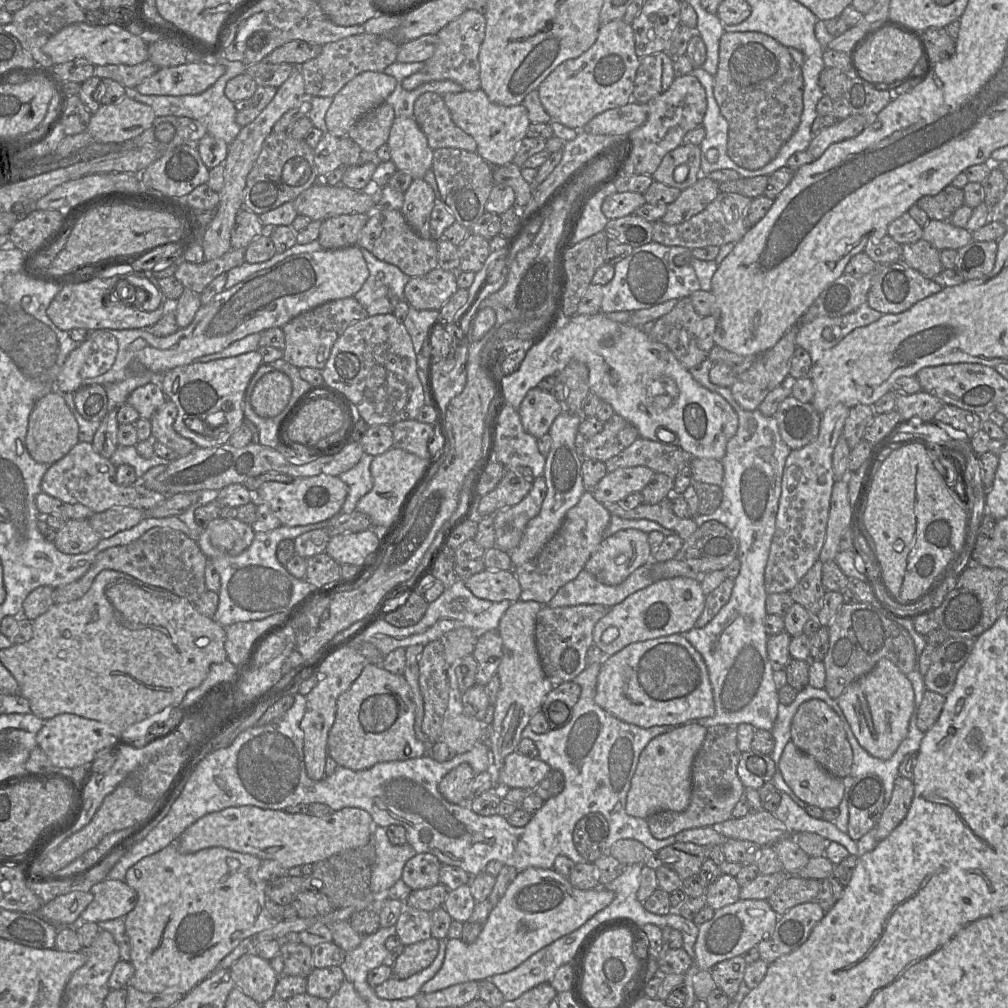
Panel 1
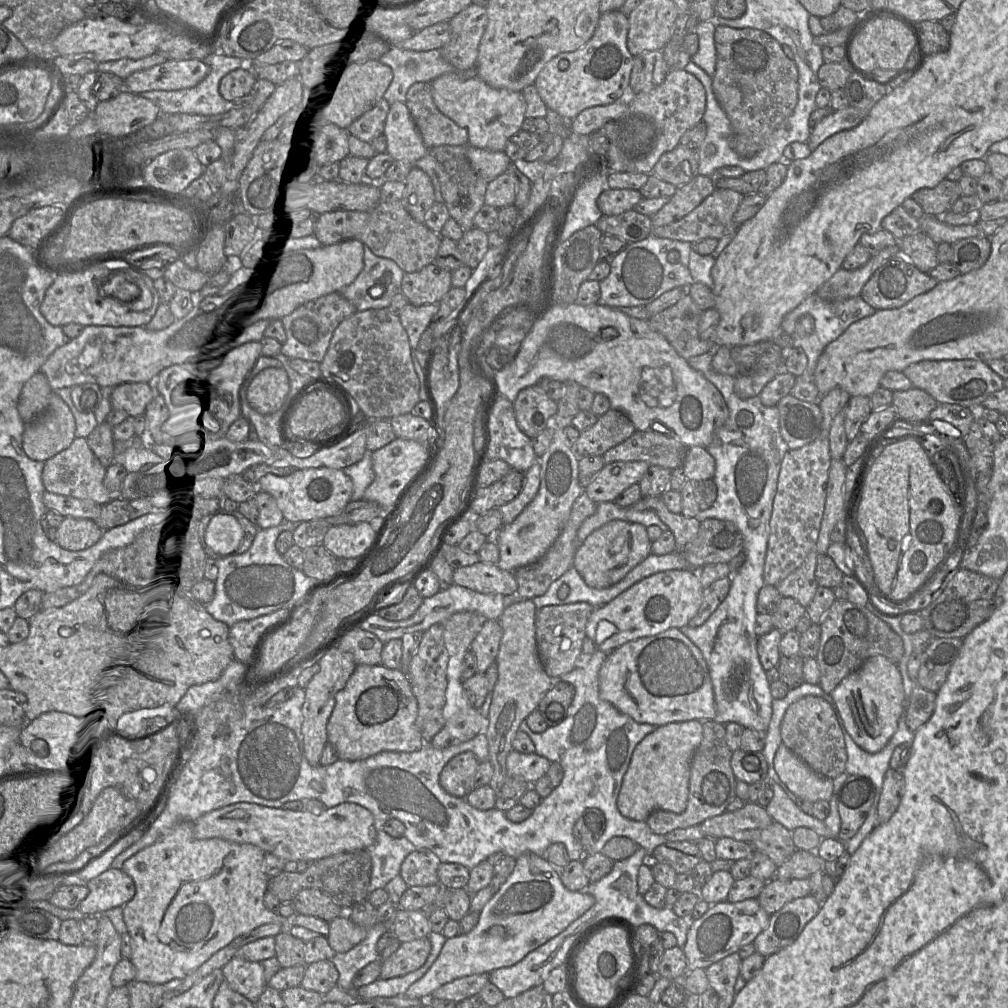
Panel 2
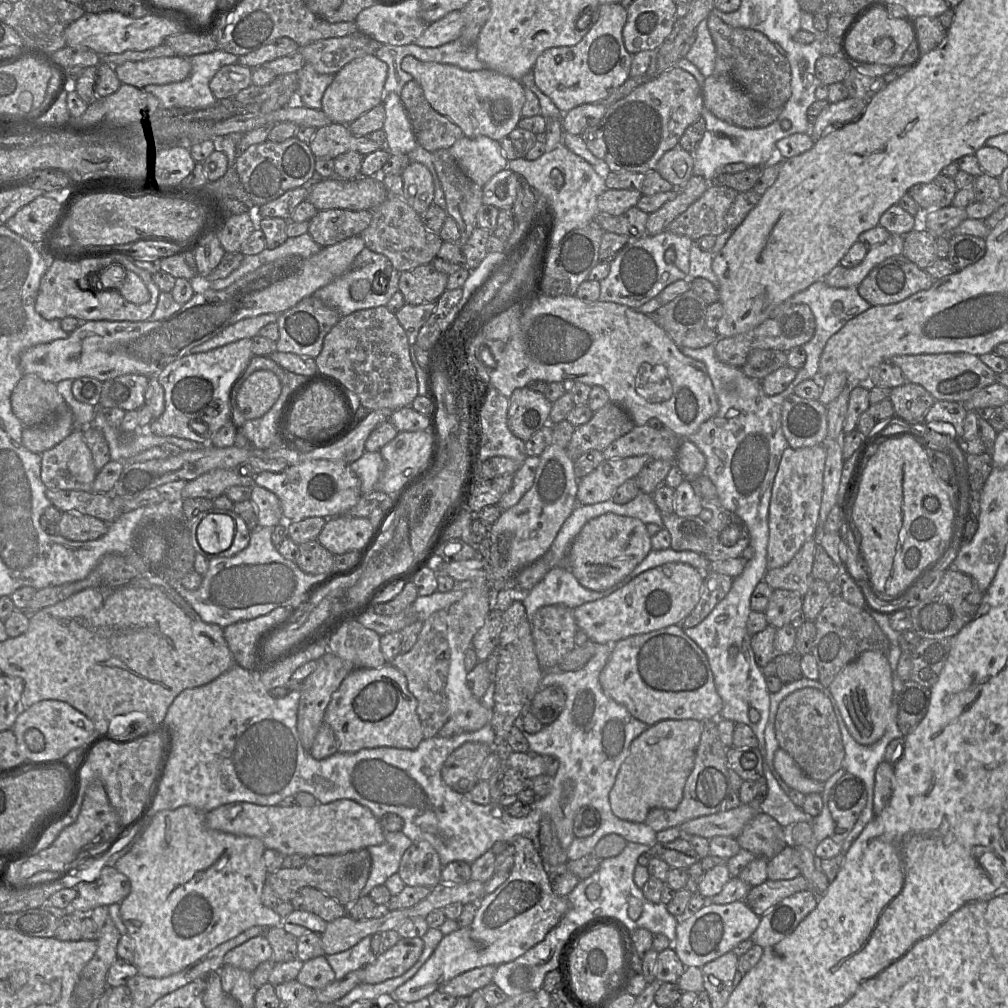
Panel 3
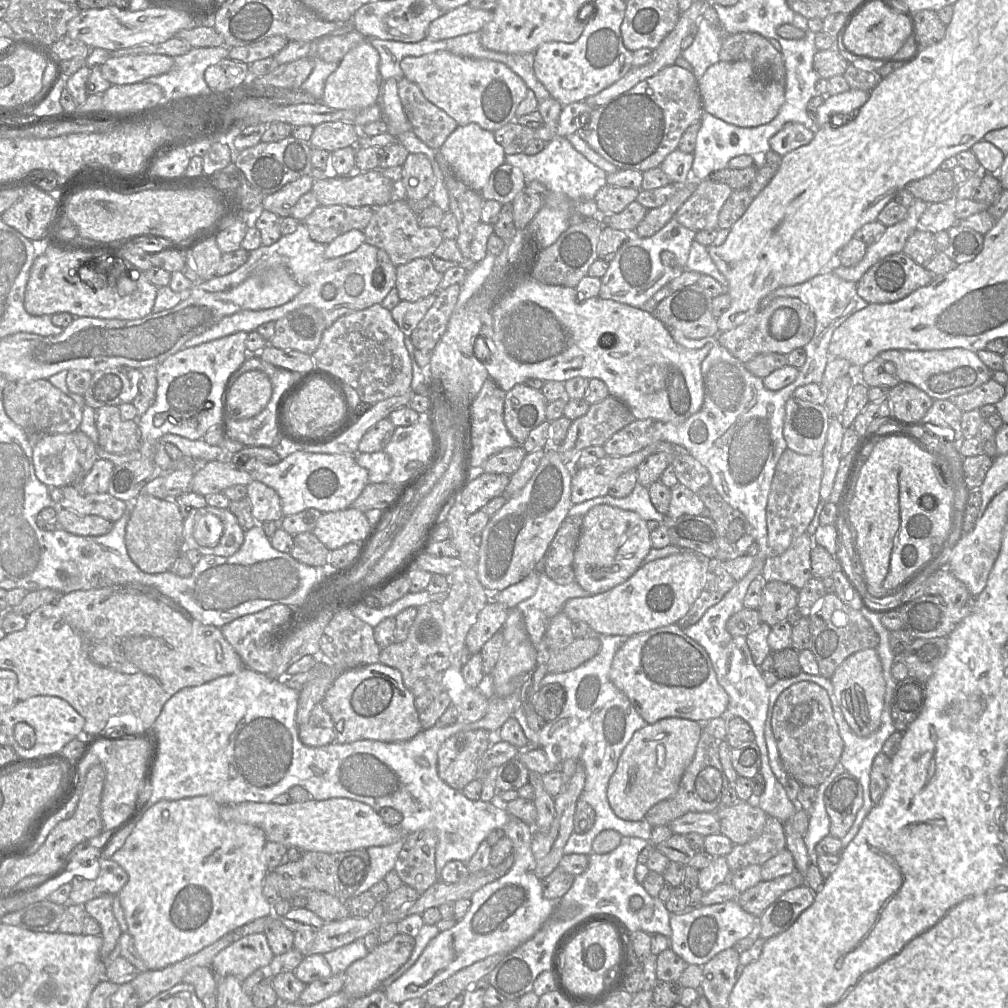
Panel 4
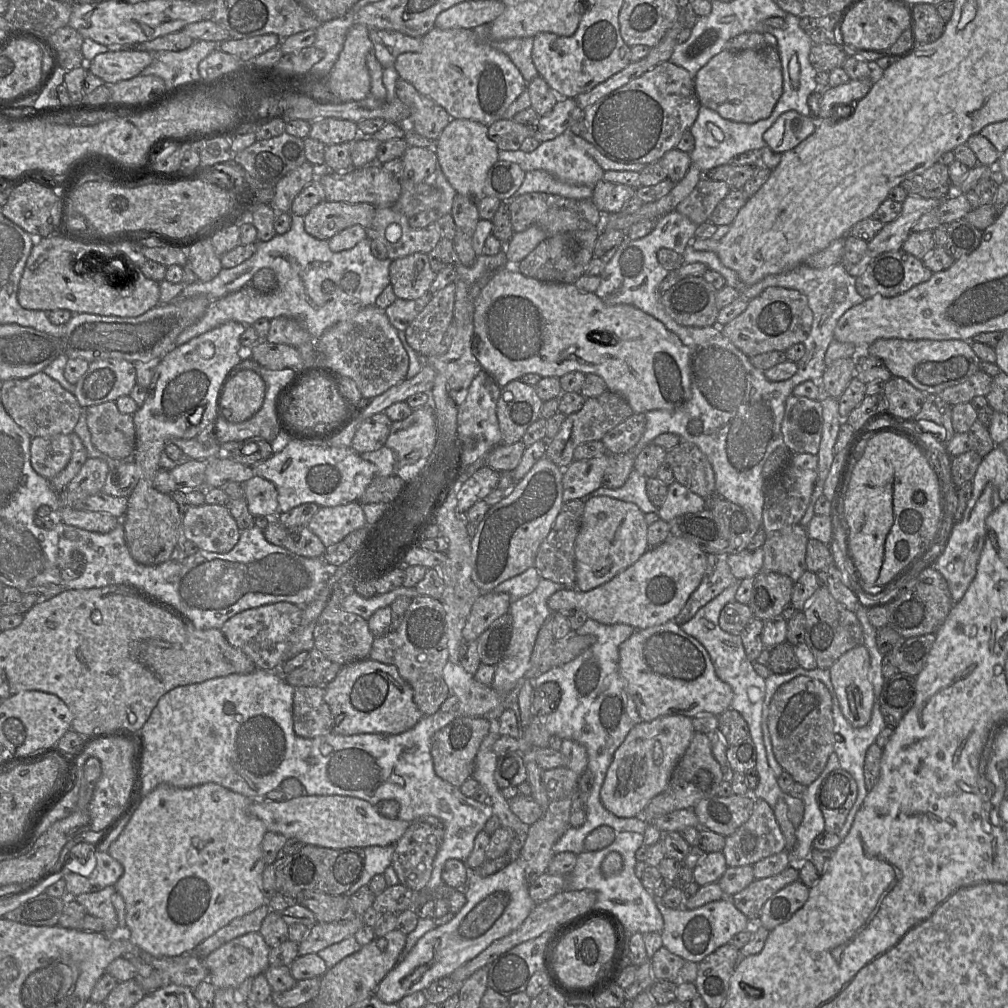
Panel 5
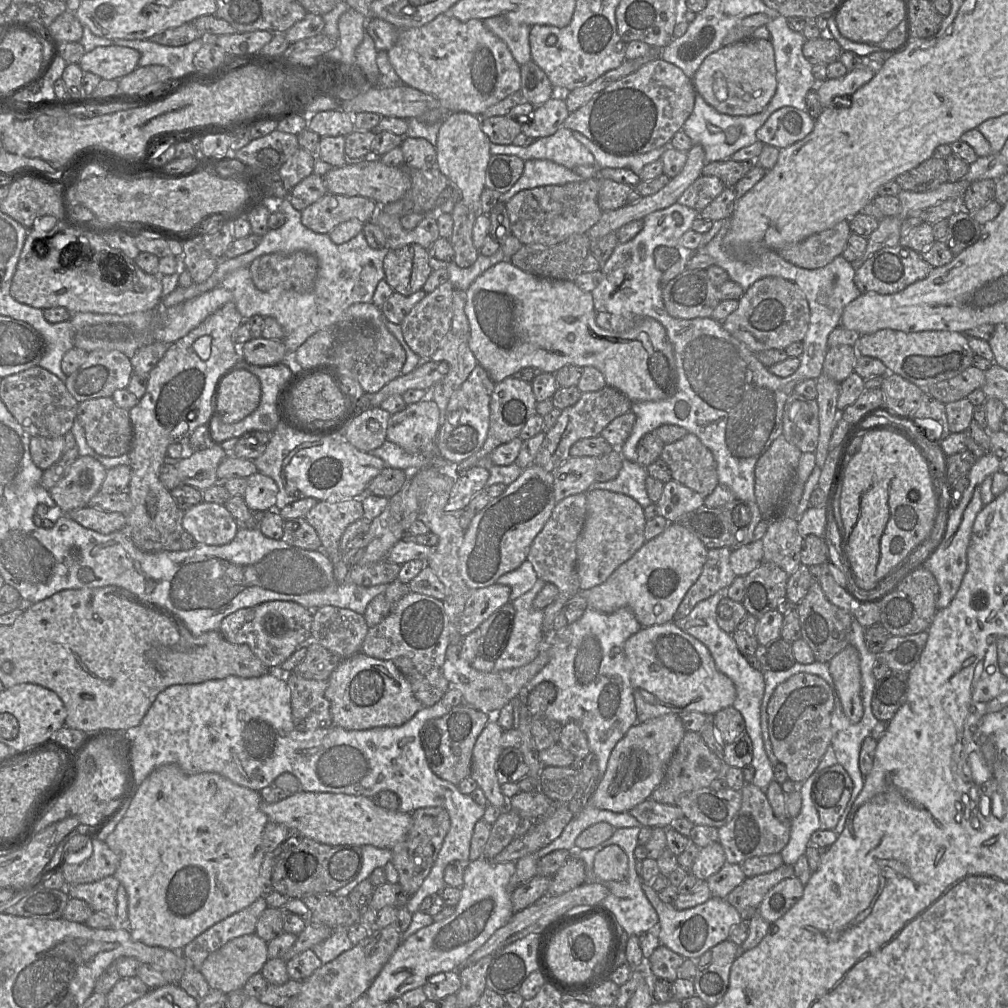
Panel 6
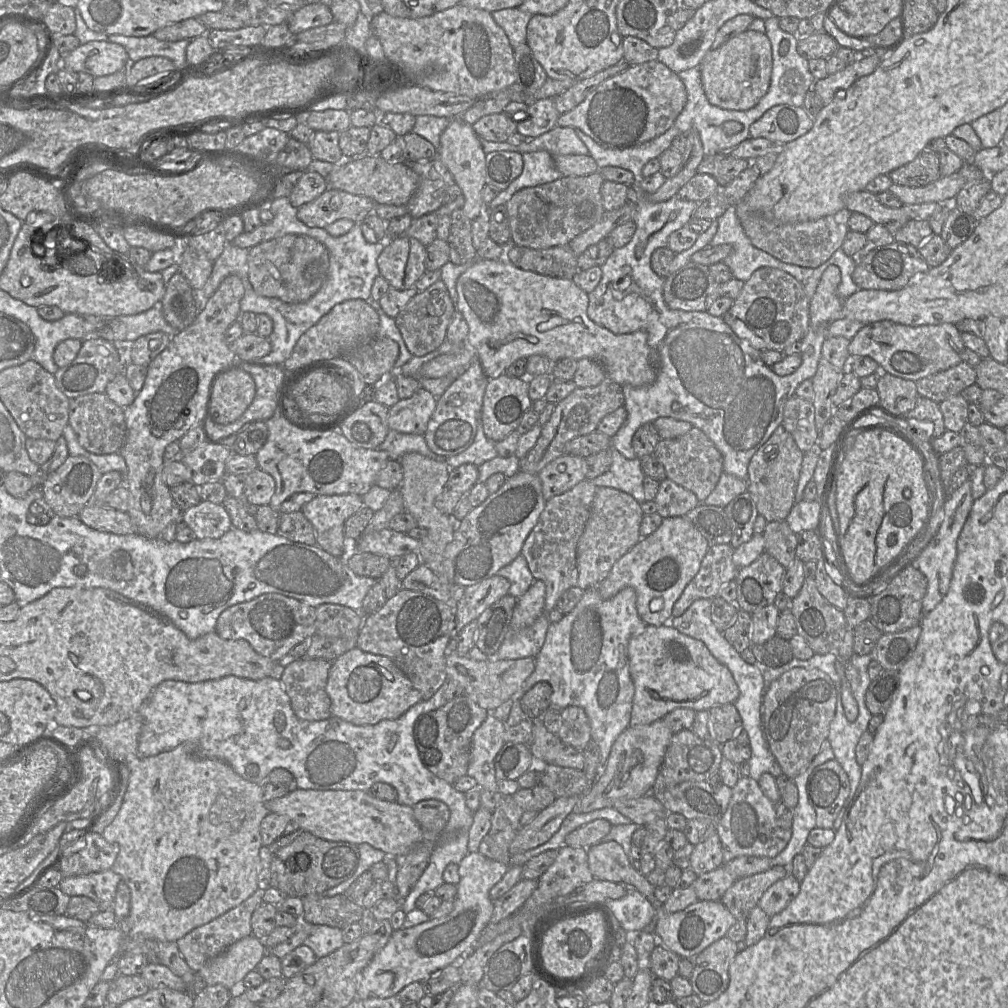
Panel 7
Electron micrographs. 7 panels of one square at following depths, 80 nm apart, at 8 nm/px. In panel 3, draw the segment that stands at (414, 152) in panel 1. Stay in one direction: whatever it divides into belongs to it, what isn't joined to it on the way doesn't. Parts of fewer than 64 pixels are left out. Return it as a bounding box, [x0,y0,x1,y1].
[383,92,418,154]

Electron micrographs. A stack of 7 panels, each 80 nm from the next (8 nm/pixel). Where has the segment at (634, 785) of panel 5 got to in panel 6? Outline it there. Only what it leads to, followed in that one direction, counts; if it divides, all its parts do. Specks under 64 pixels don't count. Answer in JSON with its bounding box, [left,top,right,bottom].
[589,714,685,813]

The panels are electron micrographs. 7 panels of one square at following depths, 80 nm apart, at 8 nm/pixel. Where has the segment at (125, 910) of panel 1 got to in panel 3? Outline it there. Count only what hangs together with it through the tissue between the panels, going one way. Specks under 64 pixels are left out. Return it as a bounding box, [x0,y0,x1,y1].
[70,864,131,914]

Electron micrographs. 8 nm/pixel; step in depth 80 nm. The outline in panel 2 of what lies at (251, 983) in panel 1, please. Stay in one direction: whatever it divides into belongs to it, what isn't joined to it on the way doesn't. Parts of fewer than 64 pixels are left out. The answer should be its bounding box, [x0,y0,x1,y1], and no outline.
[221,956,268,1004]

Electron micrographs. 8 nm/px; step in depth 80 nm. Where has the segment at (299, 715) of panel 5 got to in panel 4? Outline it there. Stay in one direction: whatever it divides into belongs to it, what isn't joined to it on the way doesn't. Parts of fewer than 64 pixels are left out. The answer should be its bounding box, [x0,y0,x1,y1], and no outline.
[298,704,336,747]

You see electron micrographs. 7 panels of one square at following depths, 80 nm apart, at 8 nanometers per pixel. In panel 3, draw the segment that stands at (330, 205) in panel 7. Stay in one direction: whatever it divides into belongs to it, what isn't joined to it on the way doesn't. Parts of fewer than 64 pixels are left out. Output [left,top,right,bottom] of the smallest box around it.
[308,210,372,247]

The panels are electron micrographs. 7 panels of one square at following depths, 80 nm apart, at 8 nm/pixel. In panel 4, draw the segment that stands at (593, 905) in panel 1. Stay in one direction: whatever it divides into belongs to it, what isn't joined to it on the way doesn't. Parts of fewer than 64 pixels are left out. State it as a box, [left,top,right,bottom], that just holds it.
[383,816,559,1004]

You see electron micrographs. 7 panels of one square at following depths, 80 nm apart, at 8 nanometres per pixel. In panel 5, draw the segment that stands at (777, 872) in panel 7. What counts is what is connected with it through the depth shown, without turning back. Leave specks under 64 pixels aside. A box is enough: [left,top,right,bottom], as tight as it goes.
[729,863,799,923]

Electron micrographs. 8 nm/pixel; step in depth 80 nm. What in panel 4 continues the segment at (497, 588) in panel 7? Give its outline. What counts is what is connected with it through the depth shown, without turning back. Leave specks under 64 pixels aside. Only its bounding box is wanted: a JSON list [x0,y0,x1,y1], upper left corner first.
[465,601,509,654]

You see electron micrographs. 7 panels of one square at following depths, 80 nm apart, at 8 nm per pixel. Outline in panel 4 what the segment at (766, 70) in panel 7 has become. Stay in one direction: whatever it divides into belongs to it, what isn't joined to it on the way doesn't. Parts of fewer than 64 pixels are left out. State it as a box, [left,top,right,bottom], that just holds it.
[698,60,785,127]

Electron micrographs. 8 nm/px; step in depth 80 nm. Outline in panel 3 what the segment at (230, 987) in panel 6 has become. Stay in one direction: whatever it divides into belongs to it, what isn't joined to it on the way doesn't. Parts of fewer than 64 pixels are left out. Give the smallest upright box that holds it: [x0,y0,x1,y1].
[223,933,273,973]

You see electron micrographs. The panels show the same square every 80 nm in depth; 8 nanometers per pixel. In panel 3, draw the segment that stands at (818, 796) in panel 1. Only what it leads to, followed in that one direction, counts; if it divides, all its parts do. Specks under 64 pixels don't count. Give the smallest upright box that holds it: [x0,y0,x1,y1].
[774,747,824,795]

